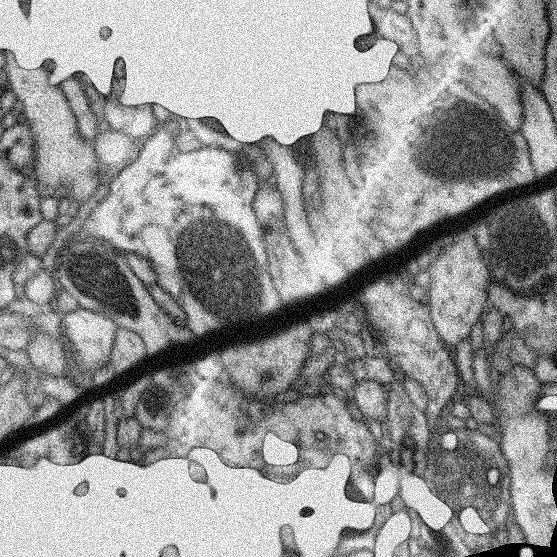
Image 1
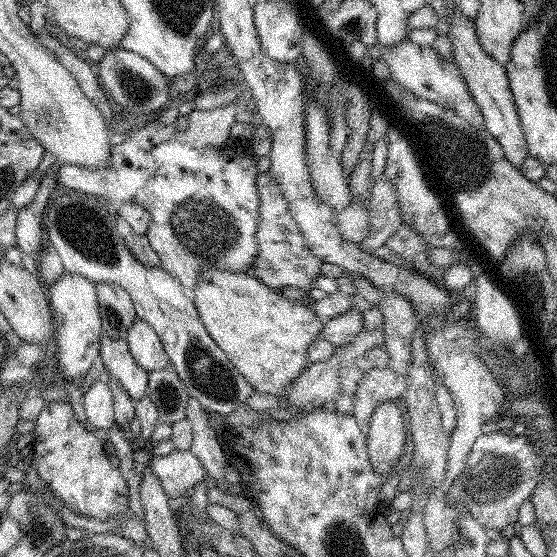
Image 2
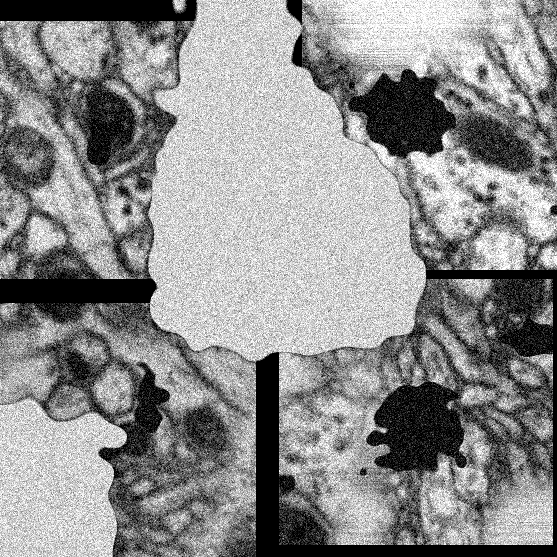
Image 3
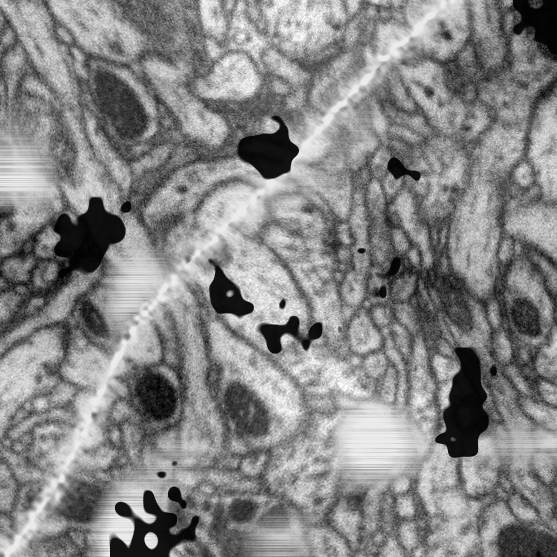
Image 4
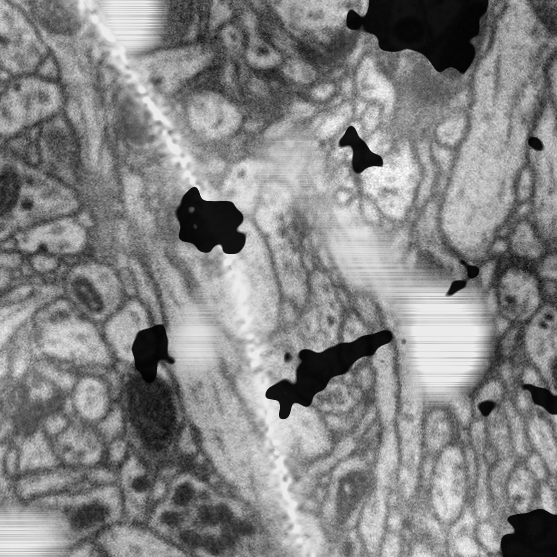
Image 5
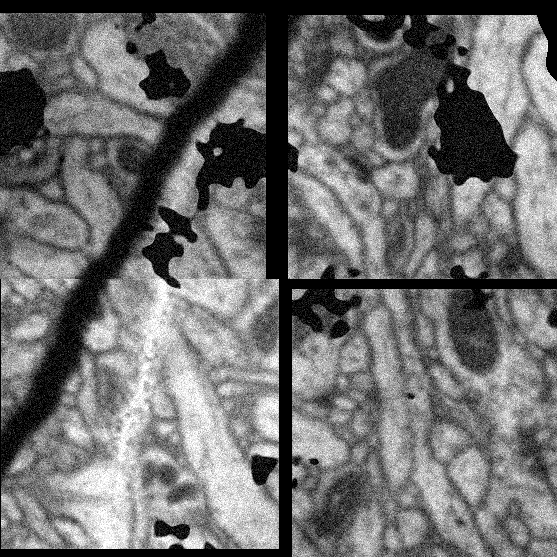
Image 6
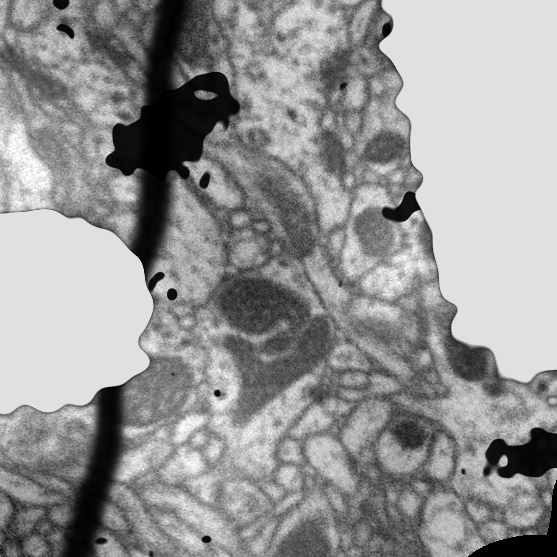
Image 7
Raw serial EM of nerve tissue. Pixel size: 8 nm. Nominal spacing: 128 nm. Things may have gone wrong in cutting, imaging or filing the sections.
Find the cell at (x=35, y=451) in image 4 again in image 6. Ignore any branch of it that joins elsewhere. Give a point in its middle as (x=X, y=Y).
(x=74, y=428)

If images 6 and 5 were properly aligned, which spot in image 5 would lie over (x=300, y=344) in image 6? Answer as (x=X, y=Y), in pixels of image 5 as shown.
(x=309, y=337)

